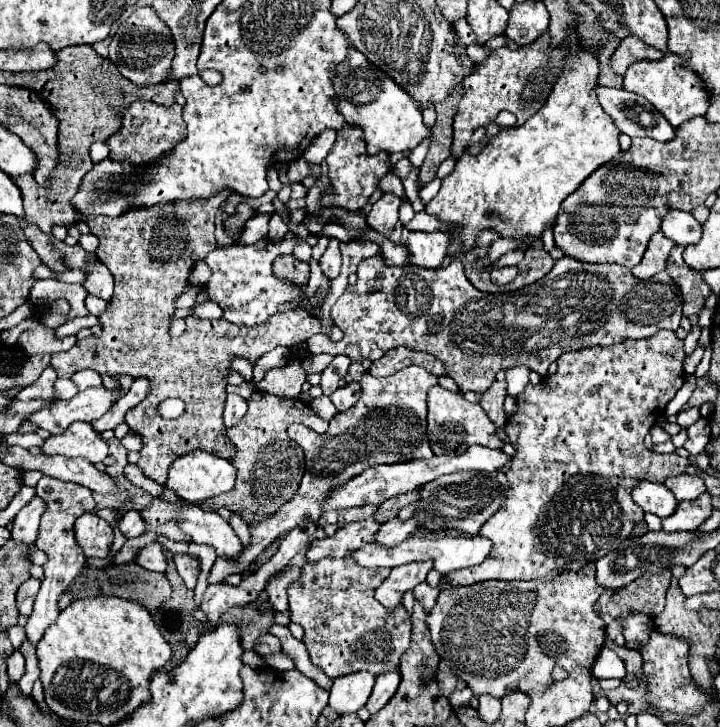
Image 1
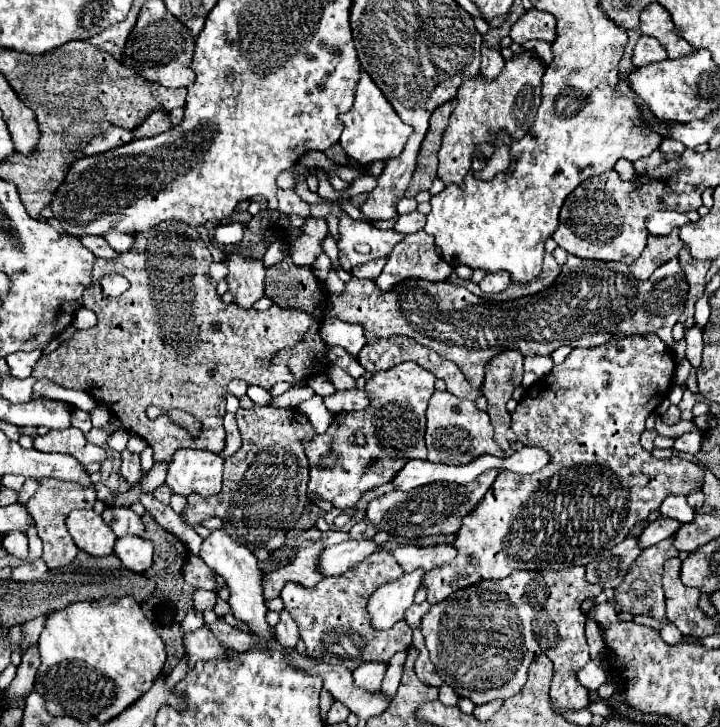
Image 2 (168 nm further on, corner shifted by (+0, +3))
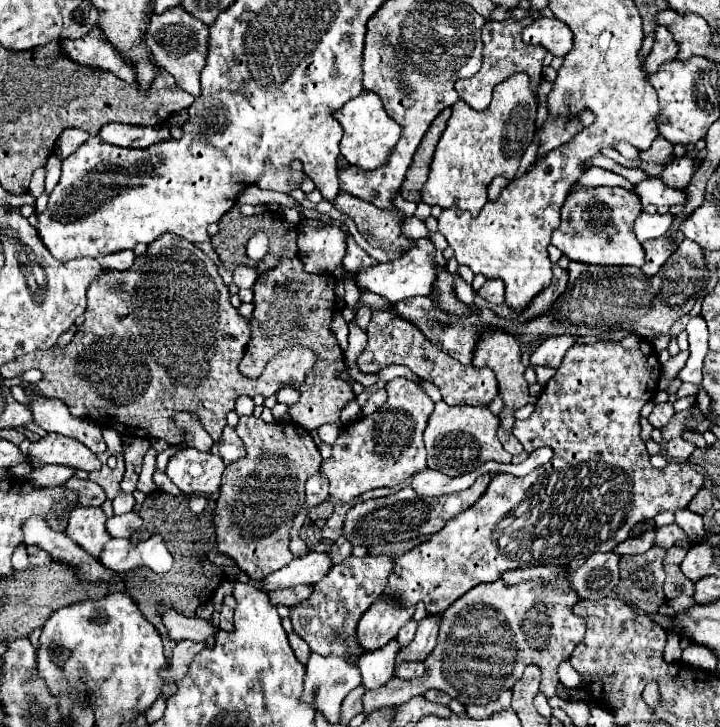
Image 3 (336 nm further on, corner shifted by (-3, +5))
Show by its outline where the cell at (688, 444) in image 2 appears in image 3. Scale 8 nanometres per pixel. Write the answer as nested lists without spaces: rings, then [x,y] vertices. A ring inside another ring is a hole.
[[[675,437],[667,443],[667,455],[673,459],[685,461],[693,451],[695,451],[695,445],[691,441],[685,441],[683,437]]]

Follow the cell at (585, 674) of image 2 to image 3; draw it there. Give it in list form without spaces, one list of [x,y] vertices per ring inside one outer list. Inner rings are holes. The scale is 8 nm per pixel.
[[[569,661],[559,663],[557,673],[559,673],[559,683],[561,683],[563,687],[567,687],[567,689],[579,687],[579,673],[575,673],[575,669],[571,667],[571,663],[569,663]]]

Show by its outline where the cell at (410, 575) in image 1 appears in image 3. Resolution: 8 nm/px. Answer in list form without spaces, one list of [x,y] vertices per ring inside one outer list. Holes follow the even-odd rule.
[[[379,601],[375,605],[371,605],[363,617],[357,623],[357,643],[363,651],[377,651],[381,647],[385,647],[389,641],[393,641],[399,633],[399,629],[411,619],[413,615],[413,607],[399,607],[399,605],[391,605],[391,601]]]

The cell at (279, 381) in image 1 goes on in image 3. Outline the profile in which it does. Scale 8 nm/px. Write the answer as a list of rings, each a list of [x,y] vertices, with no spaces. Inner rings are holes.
[[[263,273],[257,283],[253,285],[253,319],[251,319],[251,341],[245,349],[245,355],[239,363],[239,371],[245,377],[261,375],[267,361],[287,345],[307,345],[313,349],[321,359],[317,360],[312,372],[300,386],[292,386],[300,391],[301,397],[297,403],[289,405],[289,413],[295,425],[303,425],[307,431],[315,431],[325,423],[339,423],[341,409],[355,399],[351,385],[339,377],[345,371],[343,351],[329,331],[329,323],[335,311],[335,291],[333,291],[333,277],[321,277],[321,291],[313,291],[307,285],[299,287],[279,287],[271,285],[267,273]]]

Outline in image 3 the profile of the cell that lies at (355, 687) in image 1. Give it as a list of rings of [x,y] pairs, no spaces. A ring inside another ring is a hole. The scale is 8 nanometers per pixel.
[[[391,641],[391,645],[385,645],[383,649],[375,653],[365,653],[363,657],[359,657],[359,671],[363,677],[363,687],[377,689],[393,677],[395,657],[399,649],[401,649],[399,643]]]

